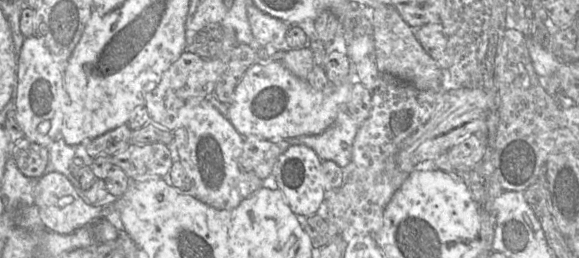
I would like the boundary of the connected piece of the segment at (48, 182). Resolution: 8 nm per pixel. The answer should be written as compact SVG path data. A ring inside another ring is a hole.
M59 172L44 173L37 180L34 188L34 198L46 229L58 234L70 234L83 226L91 225L95 221L106 217L116 210L117 201L113 200L101 206L89 204L77 192L67 177Z

